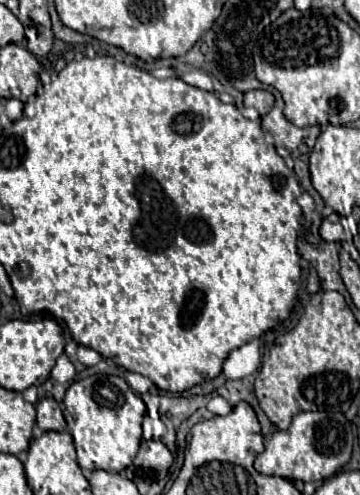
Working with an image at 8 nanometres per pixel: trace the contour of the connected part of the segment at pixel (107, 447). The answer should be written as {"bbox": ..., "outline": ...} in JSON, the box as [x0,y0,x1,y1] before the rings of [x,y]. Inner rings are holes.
{"bbox":[64,374,146,472],"outline":[[[102,374],[82,378],[66,390],[64,408],[68,430],[76,444],[80,468],[122,472],[132,464],[142,440],[142,418],[146,406],[142,398],[132,392],[124,378]]]}

